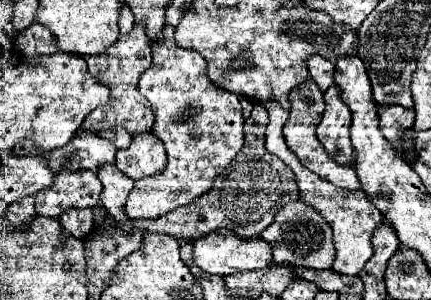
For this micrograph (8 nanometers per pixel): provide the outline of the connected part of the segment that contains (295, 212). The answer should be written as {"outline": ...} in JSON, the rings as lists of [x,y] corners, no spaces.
{"outline":[[[301,200],[285,204],[275,214],[273,224],[261,232],[261,238],[271,244],[275,264],[293,264],[293,266],[305,266],[313,270],[323,270],[333,266],[335,260],[333,232],[329,224],[323,220],[323,216],[319,212],[313,212],[313,208],[309,208]]]}

